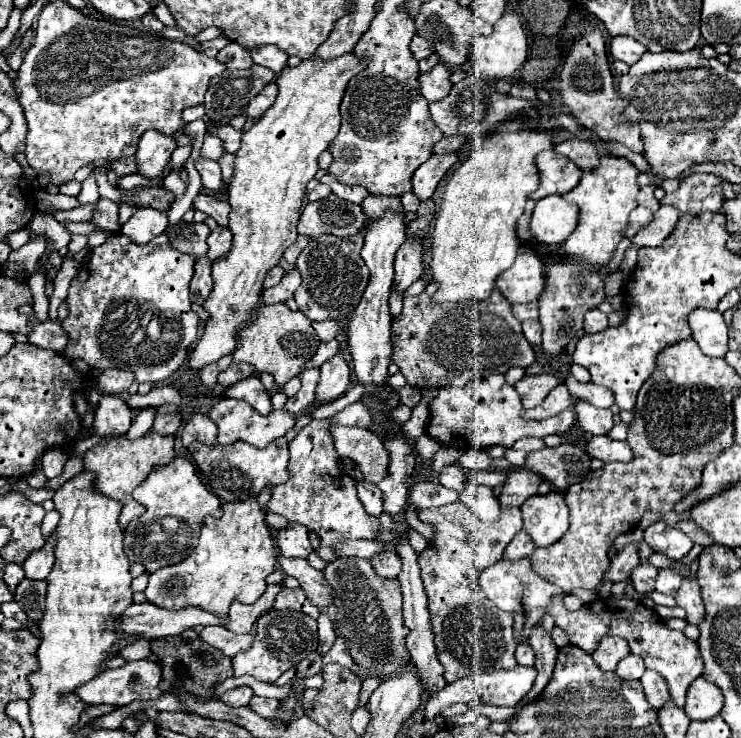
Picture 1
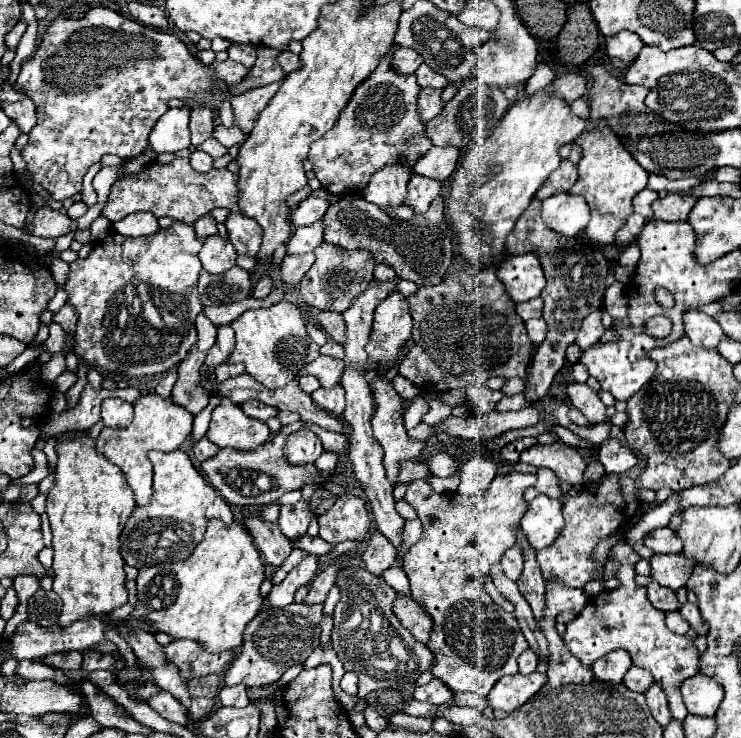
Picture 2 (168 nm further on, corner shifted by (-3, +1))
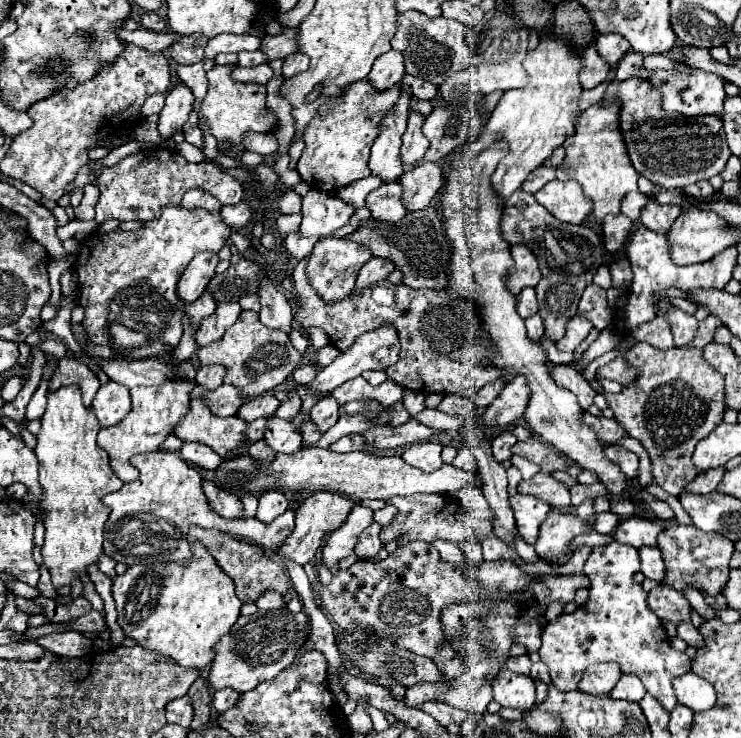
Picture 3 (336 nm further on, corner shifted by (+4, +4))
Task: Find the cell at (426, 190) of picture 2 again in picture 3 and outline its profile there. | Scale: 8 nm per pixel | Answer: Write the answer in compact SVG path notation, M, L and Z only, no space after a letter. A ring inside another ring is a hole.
M389 182L381 184L365 198L365 206L371 212L371 218L377 222L399 222L405 216L405 206L401 204L401 184Z

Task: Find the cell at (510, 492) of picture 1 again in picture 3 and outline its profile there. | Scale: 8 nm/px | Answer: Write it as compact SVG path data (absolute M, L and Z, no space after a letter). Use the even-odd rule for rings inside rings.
M541 472L537 476L533 476L531 480L523 480L517 488L519 494L531 494L535 498L539 498L541 502L549 504L551 508L567 508L571 506L571 498L569 498L569 488L561 482L557 482L555 478L551 478L551 474Z

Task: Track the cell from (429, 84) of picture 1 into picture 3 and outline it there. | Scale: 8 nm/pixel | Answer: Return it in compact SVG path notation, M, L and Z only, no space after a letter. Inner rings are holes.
M411 110L407 132L403 134L403 146L401 146L401 162L403 164L413 164L413 162L421 160L429 148L429 142L421 134L423 120L425 120L425 116Z

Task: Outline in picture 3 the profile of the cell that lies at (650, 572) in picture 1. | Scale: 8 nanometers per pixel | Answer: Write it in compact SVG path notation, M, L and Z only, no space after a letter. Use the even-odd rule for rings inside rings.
M657 586L655 590L651 590L649 592L649 606L663 622L679 624L681 620L691 618L691 604L687 602L687 598L681 592L673 590L673 588Z

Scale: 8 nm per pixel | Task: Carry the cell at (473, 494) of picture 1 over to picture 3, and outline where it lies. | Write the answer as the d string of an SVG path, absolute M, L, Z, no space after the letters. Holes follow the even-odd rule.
M463 446L463 448L457 450L457 456L455 456L455 460L453 460L453 466L457 466L459 470L477 472L477 460L475 460L473 452L471 452L467 446Z

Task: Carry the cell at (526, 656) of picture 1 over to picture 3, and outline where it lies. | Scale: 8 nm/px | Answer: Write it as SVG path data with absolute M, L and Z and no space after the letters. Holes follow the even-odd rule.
M527 654L517 656L517 658L509 658L509 660L507 660L507 668L509 668L511 672L517 672L517 674L529 674L529 670L531 670L531 660L529 660Z

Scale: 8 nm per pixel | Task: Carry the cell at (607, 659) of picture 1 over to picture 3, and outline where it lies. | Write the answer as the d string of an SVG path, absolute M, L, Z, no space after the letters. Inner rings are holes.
M613 662L593 664L585 670L583 680L579 682L579 690L593 696L611 694L611 688L617 684L619 678L621 678L619 664L613 664Z

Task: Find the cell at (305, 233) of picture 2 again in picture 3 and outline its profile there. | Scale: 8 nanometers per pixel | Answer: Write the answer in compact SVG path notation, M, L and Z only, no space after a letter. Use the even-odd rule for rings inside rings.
M311 188L303 198L303 222L299 232L303 236L331 236L331 232L347 224L353 214L353 204Z

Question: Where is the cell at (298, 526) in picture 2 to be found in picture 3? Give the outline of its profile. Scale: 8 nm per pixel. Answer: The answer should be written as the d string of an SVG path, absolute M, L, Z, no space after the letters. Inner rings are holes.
M263 492L259 496L259 508L257 508L257 520L261 522L273 522L279 514L287 510L289 502L283 492Z

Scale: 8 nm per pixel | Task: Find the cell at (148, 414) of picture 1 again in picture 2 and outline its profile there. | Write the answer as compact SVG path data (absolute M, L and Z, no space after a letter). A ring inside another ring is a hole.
M175 365L168 371L168 375L158 383L158 387L156 387L156 393L162 397L162 399L168 399L170 397L170 391L172 391L172 387L174 387L174 383L177 380L177 369L178 365Z

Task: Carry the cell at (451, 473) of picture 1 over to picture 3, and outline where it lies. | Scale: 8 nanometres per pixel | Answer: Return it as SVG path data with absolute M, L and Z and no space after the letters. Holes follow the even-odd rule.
M421 442L421 444L413 444L403 452L403 460L415 468L421 468L423 472L433 472L437 468L441 468L443 460L441 460L441 444L437 442Z

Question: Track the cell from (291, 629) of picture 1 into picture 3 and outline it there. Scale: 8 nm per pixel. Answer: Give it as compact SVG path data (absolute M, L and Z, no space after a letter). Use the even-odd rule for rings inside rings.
M287 608L269 612L257 610L251 616L239 616L237 624L233 624L233 632L227 632L213 648L215 660L209 670L209 684L215 690L233 688L243 694L263 680L273 680L293 662L297 648L305 642L305 622L307 616L303 612L293 614Z

